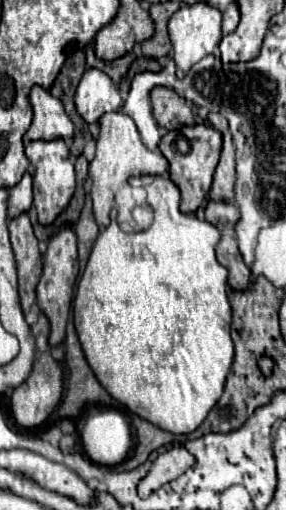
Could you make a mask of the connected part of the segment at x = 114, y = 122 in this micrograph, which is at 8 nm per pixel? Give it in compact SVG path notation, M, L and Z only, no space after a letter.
M113 111L113 113L105 113L99 119L99 137L97 137L97 153L93 157L93 161L89 163L89 177L93 181L91 187L91 197L93 197L93 213L95 219L99 223L99 227L107 227L109 225L109 211L113 207L113 183L123 183L133 175L165 175L169 169L167 159L161 155L161 151L149 151L143 143L141 137L137 135L137 127L133 127L133 119L129 119L129 115L125 115L123 111Z

